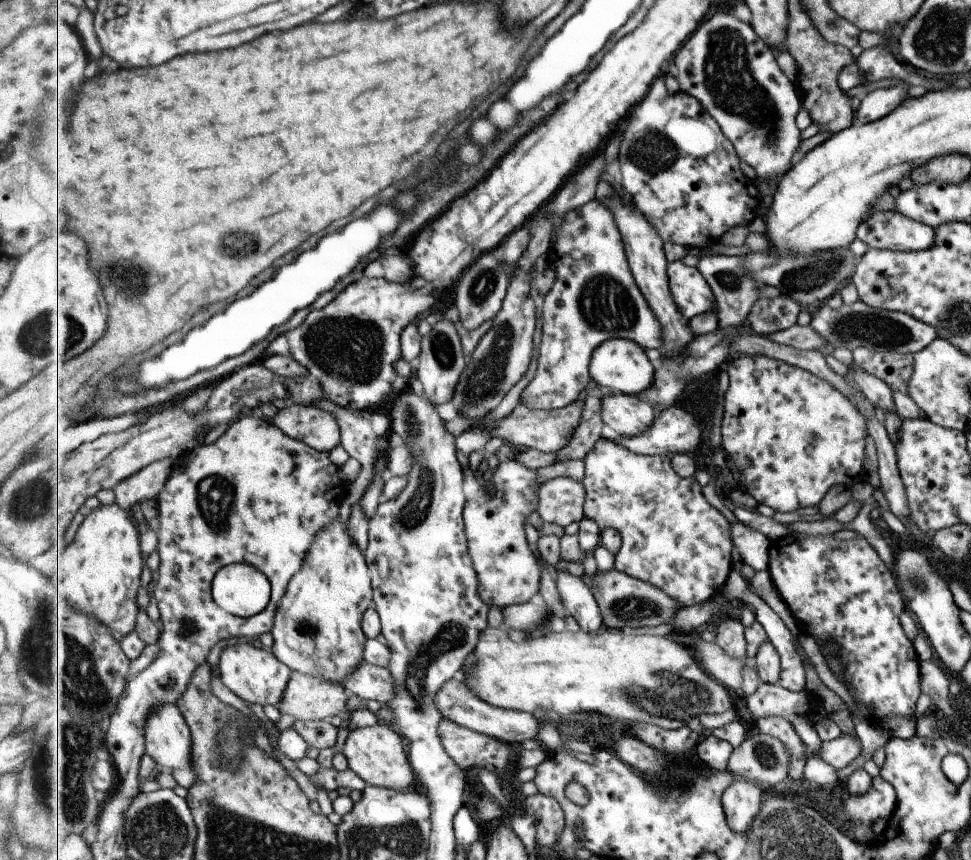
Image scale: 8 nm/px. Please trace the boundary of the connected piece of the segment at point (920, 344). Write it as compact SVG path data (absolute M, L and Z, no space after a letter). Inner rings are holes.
M859 299L851 304L842 302L841 306L836 309L822 302L815 311L810 325L833 348L843 348L851 352L857 346L861 346L871 352L893 350L893 352L912 355L937 338L934 328L928 327L903 311L888 311L870 307Z

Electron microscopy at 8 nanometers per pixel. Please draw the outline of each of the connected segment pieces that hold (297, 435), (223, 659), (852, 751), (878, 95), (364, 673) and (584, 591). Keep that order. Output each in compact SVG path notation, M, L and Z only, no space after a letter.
M287 404L267 422L278 426L291 438L328 453L341 444L342 432L336 418L319 407Z
M236 643L222 647L216 653L215 664L220 669L220 677L223 682L237 696L248 703L260 704L262 707L270 704L277 707L286 694L287 685L290 683L292 668L289 668L282 660L275 656L272 650L255 643Z
M841 734L836 739L821 741L815 756L838 772L844 766L852 766L859 753L859 744L851 736Z
M908 85L875 89L868 92L852 114L860 124L867 124L889 114L903 99L907 98Z
M365 661L344 680L344 685L353 694L365 700L376 700L381 705L390 703L396 697L396 682L388 667Z
M557 568L557 590L567 614L573 616L581 630L597 634L605 628L604 618L592 588L578 577Z

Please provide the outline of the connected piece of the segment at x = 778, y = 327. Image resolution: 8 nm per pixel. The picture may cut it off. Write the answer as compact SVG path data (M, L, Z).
M783 294L774 298L760 298L752 306L748 322L759 335L769 336L797 325L797 316L802 307L792 296Z

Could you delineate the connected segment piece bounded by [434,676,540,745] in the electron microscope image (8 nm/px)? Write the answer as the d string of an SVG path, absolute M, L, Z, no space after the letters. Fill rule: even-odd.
M455 676L448 680L447 684L435 695L434 701L445 719L452 720L456 725L475 732L483 733L505 742L517 742L520 745L523 741L535 738L535 736L539 738L540 724L532 714L496 707L492 703L481 700L460 676Z

